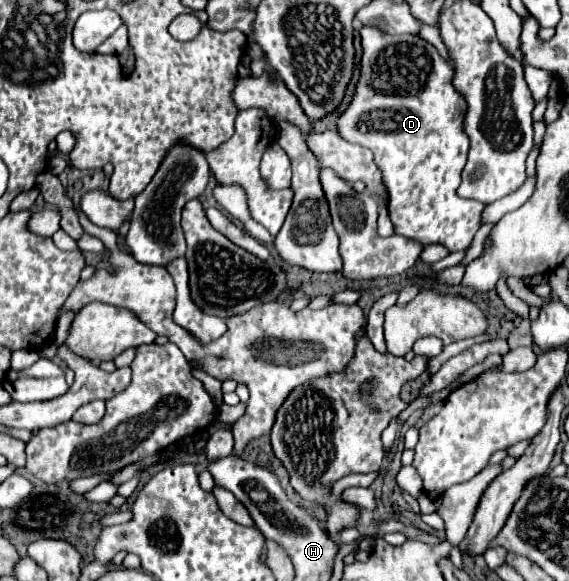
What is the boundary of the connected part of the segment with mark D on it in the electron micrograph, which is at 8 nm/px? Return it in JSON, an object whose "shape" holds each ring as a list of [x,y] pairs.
{"shape":[[[364,26],[362,28],[362,48],[364,48],[364,52],[362,52],[362,68],[360,68],[360,80],[358,80],[358,86],[356,86],[356,96],[354,96],[352,104],[348,106],[348,110],[340,116],[338,132],[340,132],[340,136],[344,140],[360,144],[360,146],[370,148],[374,152],[374,162],[382,170],[382,180],[386,184],[388,212],[390,212],[390,218],[392,218],[396,234],[406,236],[410,240],[416,240],[416,238],[446,238],[446,240],[416,240],[416,242],[420,242],[422,246],[440,244],[440,246],[446,246],[448,252],[464,252],[470,246],[476,230],[480,228],[480,214],[484,210],[484,204],[480,204],[476,200],[464,200],[464,198],[456,196],[456,188],[460,186],[460,172],[462,172],[462,168],[466,164],[466,154],[468,154],[470,140],[468,140],[468,136],[464,132],[464,112],[468,110],[466,108],[466,100],[452,84],[454,68],[438,54],[438,50],[432,44],[428,44],[426,40],[422,40],[418,36],[388,36],[388,34],[382,34],[382,32],[376,34],[376,32],[372,32],[372,28]]]}

